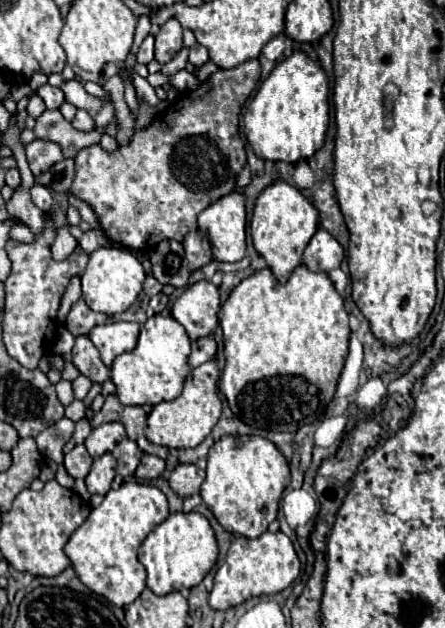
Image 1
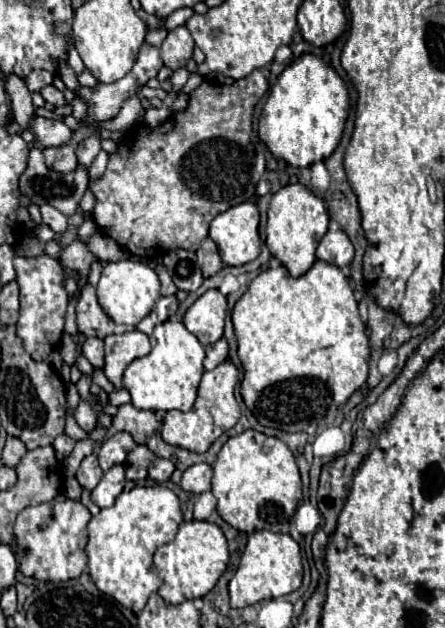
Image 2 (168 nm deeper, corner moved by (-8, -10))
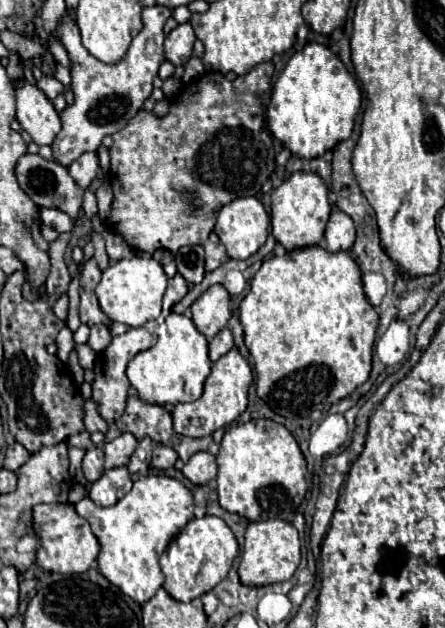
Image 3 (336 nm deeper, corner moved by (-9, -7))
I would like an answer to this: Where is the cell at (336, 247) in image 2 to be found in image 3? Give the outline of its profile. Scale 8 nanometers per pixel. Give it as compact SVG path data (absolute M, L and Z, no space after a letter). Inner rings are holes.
M332 210L330 220L326 224L326 250L328 252L342 252L342 250L350 250L356 238L356 228L354 228L354 220L340 212L340 210Z

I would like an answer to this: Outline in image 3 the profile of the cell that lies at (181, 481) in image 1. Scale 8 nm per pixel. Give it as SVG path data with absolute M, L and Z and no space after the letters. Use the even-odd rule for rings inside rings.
M196 452L182 468L182 474L194 484L208 484L216 476L216 470L218 468L210 452Z

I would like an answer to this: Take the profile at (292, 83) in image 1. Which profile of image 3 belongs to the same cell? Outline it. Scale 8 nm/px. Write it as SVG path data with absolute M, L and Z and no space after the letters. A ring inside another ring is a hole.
M310 42L310 44L304 46L302 52L294 54L288 60L286 68L278 76L272 87L272 96L270 96L270 104L268 104L268 110L266 110L266 118L268 118L268 126L270 126L272 134L286 148L290 148L292 154L310 160L310 158L324 156L326 150L332 150L338 142L346 140L352 134L354 118L360 110L360 104L362 104L360 88L358 88L354 76L342 64L342 60L330 48L326 48L318 42Z

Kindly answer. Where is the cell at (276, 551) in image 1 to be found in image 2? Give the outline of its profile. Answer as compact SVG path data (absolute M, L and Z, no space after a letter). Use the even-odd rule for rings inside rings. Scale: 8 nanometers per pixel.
M257 531L249 535L239 567L233 579L229 581L229 603L231 607L237 609L265 599L277 599L297 591L301 587L301 581L303 581L303 565L301 565L301 551L295 539L283 533Z

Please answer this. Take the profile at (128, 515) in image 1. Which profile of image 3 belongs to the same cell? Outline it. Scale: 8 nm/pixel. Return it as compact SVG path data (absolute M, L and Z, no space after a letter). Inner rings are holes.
M144 476L134 482L132 490L114 506L96 506L90 498L74 504L76 512L88 520L102 550L98 556L98 570L114 586L138 604L148 602L164 582L158 566L160 554L168 548L170 540L194 518L192 492L176 478Z

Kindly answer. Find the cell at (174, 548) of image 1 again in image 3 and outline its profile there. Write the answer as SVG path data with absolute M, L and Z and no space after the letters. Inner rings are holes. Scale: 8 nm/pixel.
M218 516L192 518L184 530L170 542L168 550L160 556L160 568L164 574L164 590L180 602L190 602L210 592L220 580L228 576L228 570L238 556L238 542L234 532Z

